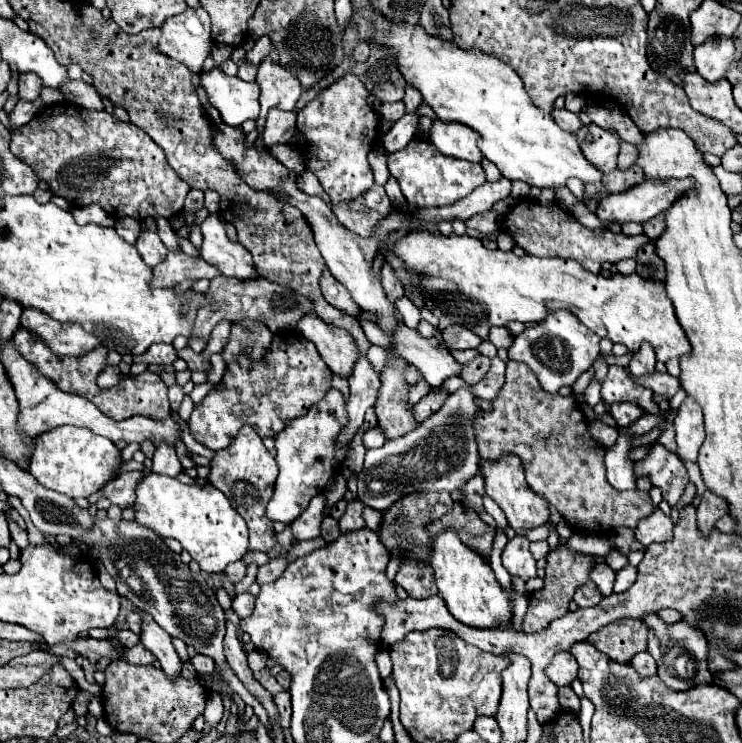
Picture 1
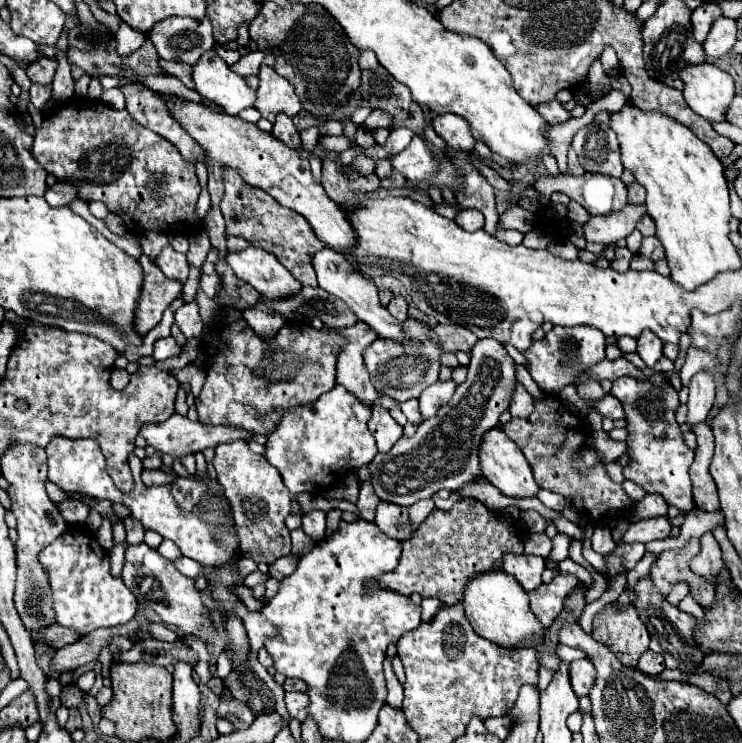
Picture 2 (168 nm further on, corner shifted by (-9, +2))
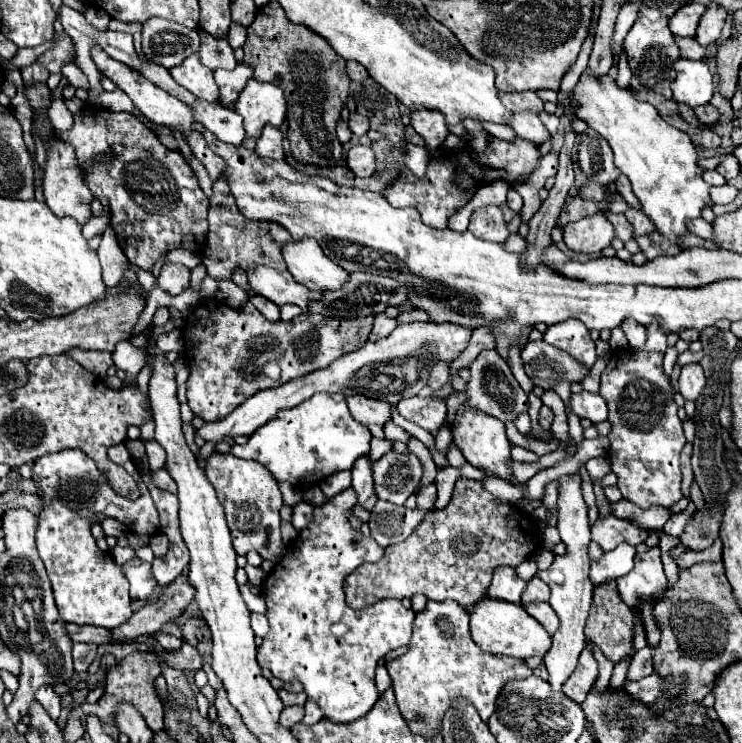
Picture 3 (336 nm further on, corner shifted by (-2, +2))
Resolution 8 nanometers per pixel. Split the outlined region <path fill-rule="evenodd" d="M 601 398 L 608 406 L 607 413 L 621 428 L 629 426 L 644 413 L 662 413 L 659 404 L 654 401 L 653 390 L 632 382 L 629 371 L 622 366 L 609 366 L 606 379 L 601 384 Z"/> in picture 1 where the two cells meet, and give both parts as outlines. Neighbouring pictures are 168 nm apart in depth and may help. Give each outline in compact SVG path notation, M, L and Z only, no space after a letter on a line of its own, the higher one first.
M609 366L606 379L601 384L601 398L609 406L615 403L636 403L645 414L660 415L659 404L654 401L654 392L636 385L630 379L627 368Z
M615 403L608 406L608 412L616 420L617 426L621 428L629 426L645 413L636 403Z

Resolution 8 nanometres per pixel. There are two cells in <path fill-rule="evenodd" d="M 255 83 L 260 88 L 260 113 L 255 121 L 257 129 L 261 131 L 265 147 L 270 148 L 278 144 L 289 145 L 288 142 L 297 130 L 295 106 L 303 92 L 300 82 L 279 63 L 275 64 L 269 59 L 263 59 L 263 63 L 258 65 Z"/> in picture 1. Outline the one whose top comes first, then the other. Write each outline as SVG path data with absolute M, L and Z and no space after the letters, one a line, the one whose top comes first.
M263 59L263 63L258 65L255 83L260 88L260 113L255 120L259 131L263 131L271 108L295 111L296 102L303 92L300 82L289 70L269 59Z
M271 108L266 117L265 127L261 131L265 147L278 144L289 145L290 139L294 136L296 127L297 111L282 111Z

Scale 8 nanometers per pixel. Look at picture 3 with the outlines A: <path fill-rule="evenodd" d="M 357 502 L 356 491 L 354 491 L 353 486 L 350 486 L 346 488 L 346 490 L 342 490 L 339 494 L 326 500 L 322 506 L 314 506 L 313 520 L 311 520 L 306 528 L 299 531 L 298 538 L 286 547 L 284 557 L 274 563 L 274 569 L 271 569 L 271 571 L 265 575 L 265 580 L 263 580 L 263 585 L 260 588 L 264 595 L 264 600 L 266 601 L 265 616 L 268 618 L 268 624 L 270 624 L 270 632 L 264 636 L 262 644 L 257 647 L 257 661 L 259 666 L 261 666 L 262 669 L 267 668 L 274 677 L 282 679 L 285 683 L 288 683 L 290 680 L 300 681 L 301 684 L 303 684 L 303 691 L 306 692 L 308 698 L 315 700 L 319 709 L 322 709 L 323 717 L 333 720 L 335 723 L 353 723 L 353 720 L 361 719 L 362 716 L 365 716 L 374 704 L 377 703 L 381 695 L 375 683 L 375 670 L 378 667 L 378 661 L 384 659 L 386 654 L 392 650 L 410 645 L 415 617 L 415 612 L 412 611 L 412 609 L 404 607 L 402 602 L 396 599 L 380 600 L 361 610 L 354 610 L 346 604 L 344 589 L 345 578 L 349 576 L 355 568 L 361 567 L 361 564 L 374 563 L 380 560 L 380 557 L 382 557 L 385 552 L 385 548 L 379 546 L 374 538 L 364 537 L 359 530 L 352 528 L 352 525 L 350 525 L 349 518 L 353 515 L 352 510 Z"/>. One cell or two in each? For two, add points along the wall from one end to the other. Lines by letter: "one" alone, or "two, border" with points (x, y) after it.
A: one

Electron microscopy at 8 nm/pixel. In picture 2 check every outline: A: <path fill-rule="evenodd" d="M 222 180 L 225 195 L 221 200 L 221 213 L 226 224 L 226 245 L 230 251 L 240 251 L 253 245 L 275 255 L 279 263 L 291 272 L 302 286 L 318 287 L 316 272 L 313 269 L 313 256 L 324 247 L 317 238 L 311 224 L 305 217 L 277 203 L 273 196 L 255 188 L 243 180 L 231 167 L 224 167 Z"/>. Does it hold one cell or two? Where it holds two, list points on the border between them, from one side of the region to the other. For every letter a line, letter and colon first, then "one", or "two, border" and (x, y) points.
A: two, border (226, 235), (241, 235), (250, 244)

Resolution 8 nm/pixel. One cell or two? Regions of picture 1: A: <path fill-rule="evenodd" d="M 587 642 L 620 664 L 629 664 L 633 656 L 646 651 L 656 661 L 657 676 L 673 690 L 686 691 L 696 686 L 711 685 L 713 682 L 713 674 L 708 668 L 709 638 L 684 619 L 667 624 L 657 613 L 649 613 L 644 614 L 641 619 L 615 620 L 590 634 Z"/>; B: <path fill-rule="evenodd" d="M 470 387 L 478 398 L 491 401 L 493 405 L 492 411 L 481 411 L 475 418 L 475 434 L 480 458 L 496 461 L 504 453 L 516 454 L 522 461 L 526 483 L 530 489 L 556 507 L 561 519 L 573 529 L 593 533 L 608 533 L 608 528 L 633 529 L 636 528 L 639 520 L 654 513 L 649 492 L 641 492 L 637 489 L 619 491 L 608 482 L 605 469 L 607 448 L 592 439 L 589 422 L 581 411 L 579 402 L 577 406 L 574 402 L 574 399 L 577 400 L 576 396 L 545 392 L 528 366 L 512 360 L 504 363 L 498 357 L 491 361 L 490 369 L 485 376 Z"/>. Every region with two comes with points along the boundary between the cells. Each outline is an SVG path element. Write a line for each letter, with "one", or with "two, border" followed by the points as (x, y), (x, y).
A: two, border (641, 619), (646, 626), (647, 632), (645, 650)
B: two, border (507, 363), (504, 368), (504, 383), (497, 392), (496, 397), (491, 401)

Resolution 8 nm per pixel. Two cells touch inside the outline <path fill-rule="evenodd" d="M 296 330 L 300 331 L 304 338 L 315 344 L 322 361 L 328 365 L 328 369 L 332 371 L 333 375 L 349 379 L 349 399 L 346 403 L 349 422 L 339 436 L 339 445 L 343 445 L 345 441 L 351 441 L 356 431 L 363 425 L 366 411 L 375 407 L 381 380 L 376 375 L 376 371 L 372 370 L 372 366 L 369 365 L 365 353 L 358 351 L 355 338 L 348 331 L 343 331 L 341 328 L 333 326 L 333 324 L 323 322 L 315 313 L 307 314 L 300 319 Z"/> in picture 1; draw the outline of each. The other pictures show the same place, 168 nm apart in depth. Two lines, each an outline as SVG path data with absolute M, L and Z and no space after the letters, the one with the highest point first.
M307 314L297 325L297 331L315 344L322 361L333 375L349 379L360 357L355 338L341 328L323 322L317 314Z
M361 353L349 378L349 399L346 403L349 422L340 433L339 445L354 438L356 431L363 425L366 411L375 407L380 387L379 376L372 370L365 353Z

